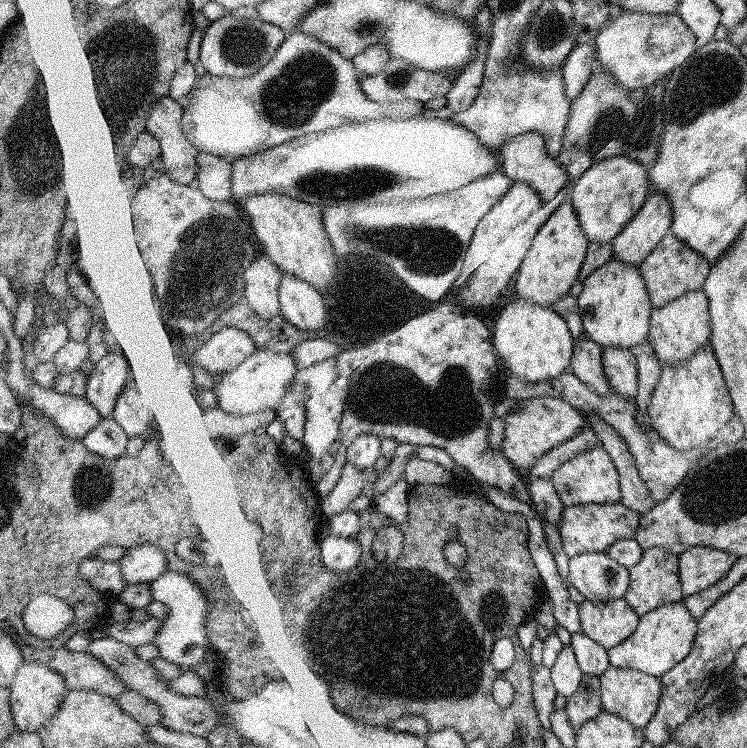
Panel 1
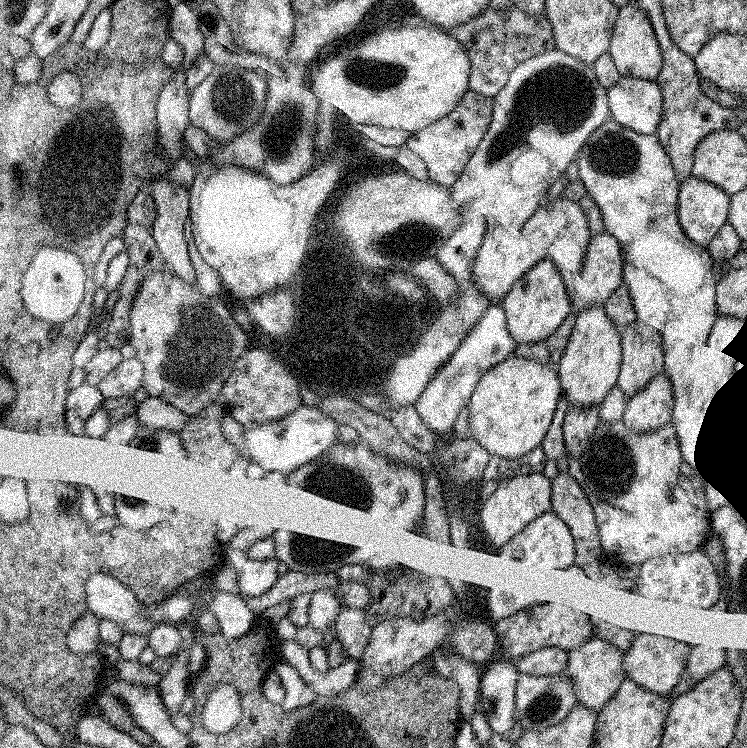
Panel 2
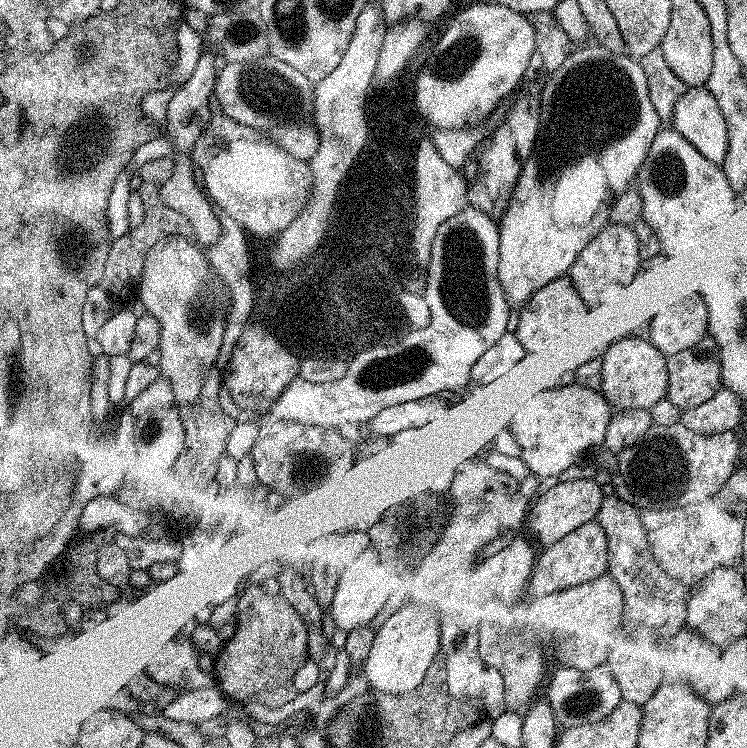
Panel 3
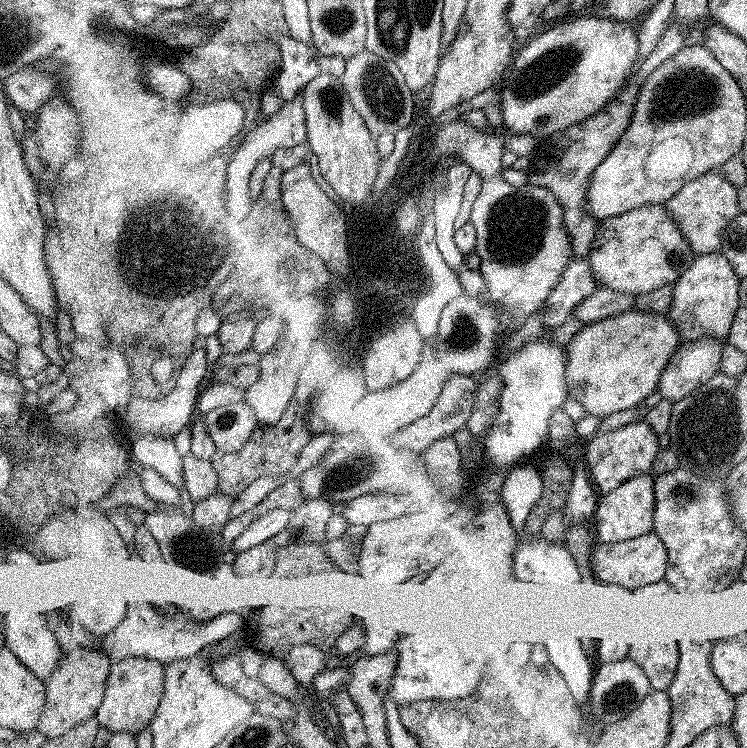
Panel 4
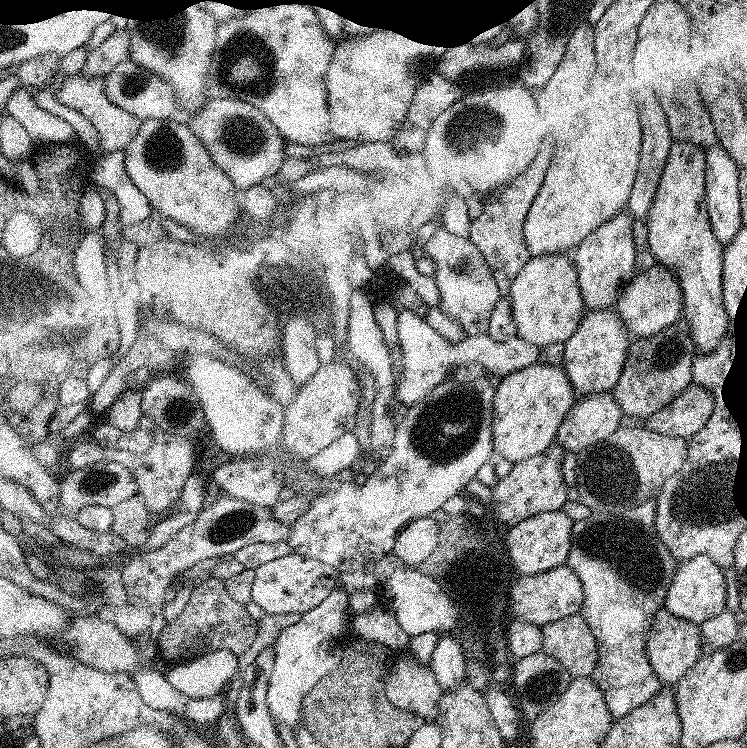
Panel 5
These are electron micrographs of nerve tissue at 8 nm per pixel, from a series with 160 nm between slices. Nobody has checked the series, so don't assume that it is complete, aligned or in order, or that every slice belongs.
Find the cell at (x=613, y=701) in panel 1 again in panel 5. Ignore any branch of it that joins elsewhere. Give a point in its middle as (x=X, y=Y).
(x=641, y=744)

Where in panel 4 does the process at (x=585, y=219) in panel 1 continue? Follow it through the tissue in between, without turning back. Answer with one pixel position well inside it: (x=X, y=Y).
(x=706, y=208)

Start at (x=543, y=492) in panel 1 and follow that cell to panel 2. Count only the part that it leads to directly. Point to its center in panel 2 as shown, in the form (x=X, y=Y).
(x=500, y=679)

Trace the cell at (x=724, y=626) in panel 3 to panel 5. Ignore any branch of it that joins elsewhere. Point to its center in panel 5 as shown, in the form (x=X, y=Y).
(x=698, y=595)

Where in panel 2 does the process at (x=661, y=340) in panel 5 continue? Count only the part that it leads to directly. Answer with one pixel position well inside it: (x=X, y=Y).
(x=643, y=354)

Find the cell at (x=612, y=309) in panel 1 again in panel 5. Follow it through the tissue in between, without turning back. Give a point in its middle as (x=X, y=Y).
(x=595, y=360)

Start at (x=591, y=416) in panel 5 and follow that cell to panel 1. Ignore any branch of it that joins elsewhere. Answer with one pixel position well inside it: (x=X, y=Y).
(x=622, y=370)

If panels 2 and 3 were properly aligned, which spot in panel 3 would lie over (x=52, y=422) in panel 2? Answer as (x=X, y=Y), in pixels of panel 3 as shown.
(x=69, y=404)

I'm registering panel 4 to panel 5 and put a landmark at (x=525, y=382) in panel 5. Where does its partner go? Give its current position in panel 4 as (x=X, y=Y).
(x=628, y=318)

